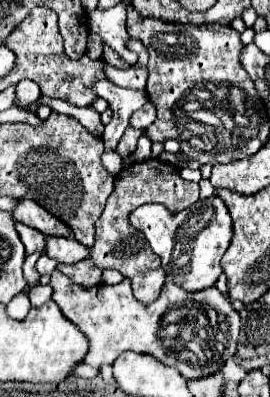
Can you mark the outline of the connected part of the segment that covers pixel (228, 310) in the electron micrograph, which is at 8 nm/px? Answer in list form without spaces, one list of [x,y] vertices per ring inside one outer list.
[[[55,270],[50,285],[54,290],[52,299],[59,304],[65,318],[69,318],[89,340],[89,350],[85,354],[89,366],[99,368],[101,364],[113,364],[121,352],[133,350],[155,356],[191,380],[217,372],[225,360],[235,354],[241,328],[239,314],[215,286],[187,292],[173,282],[167,282],[153,304],[141,304],[131,294],[129,278],[123,278],[117,286],[99,284],[99,288],[83,288]]]

